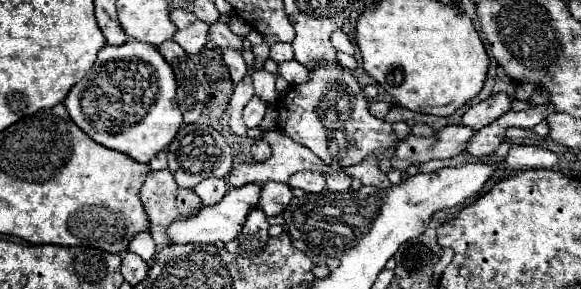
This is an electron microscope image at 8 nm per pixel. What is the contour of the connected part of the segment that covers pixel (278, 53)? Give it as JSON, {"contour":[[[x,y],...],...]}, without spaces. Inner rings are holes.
{"contour":[[[275,43],[275,45],[271,45],[271,59],[277,61],[277,63],[291,61],[293,59],[291,43]]]}

